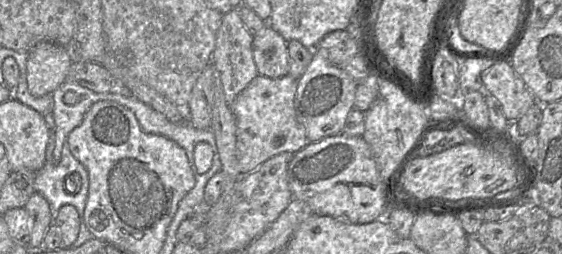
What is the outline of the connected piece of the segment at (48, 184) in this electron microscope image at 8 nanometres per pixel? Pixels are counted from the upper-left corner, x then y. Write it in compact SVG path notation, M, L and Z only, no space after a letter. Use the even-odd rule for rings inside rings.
M51 112L43 115L49 129L45 163L36 172L34 192L41 194L48 202L51 212L58 212L64 205L72 205L84 217L89 191L89 176L86 168L72 155L68 143L54 149L55 121ZM78 172L81 176L81 189L77 194L64 190L64 180L68 174Z

